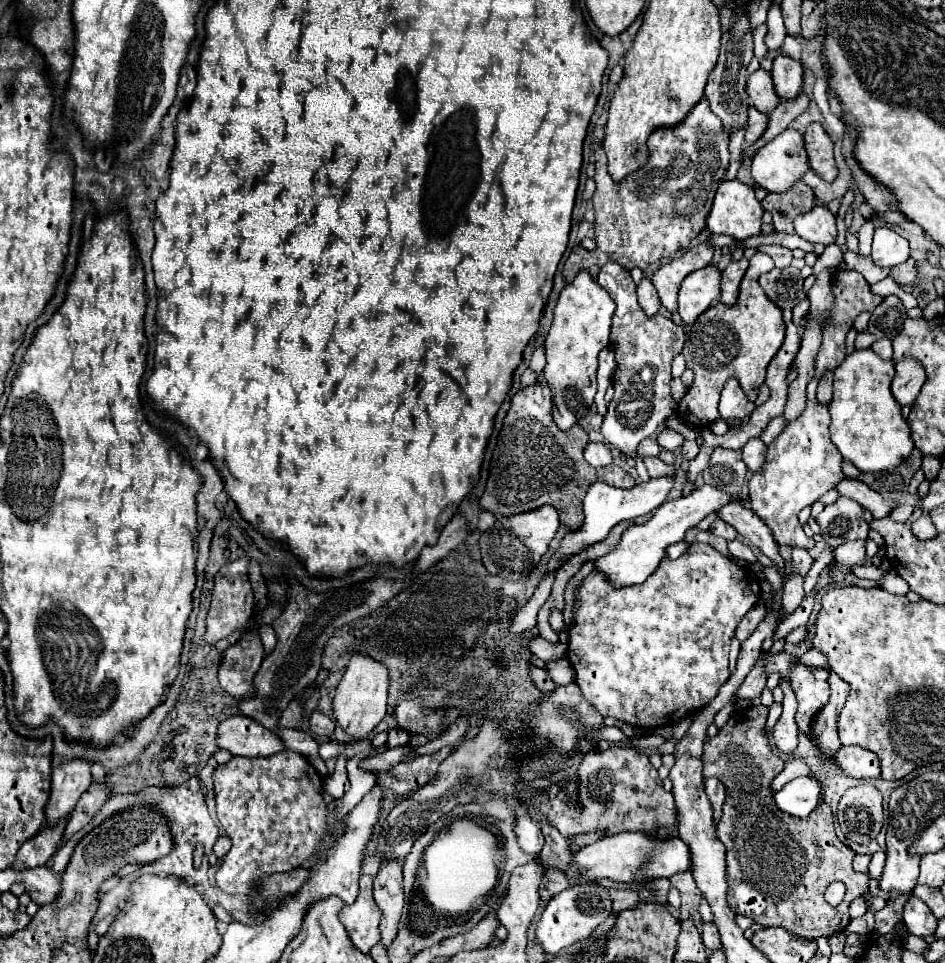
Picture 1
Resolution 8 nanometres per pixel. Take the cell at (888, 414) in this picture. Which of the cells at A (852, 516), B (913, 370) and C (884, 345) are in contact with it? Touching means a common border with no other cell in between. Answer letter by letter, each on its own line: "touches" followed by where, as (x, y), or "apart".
A: apart
B: touches (890, 387)
C: touches (879, 356)

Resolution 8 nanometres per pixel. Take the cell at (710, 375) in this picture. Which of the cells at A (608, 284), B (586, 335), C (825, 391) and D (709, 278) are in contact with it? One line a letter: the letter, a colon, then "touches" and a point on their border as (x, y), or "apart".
A: touches (685, 339)
B: apart
C: apart
D: touches (702, 312)

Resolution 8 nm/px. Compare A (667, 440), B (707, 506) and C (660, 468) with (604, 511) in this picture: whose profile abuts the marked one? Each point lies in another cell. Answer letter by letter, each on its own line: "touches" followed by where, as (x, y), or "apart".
A: apart
B: touches (655, 508)
C: touches (662, 476)

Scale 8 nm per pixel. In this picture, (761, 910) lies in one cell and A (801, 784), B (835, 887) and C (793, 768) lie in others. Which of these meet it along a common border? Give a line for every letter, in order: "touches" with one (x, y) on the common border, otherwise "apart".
A: touches (787, 812)
B: touches (843, 897)
C: touches (775, 776)

